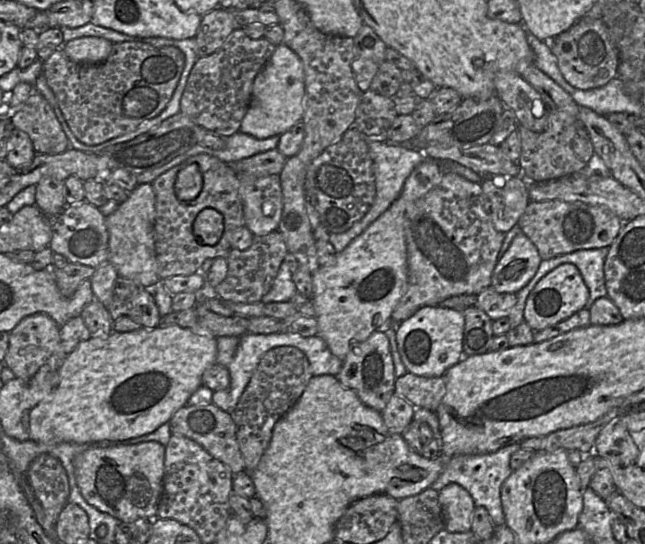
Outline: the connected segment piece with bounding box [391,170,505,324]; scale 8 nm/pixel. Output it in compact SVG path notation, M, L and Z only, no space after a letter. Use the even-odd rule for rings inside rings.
M442 170L441 181L407 208L404 230L408 282L406 291L392 314L393 323L401 323L422 307L440 305L445 299L456 295L478 295L491 286L491 277L505 234L495 229L491 217L484 210L482 193L481 184L469 181L456 173Z

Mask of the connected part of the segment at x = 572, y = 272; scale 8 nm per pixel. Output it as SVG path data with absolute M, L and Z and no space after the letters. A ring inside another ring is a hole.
M571 263L560 264L542 277L529 293L524 308L524 320L534 331L545 329L583 309L588 298L589 291L578 268Z

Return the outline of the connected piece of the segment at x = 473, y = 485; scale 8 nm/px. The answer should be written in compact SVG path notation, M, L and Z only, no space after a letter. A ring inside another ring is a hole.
M519 443L505 446L496 452L482 455L457 455L452 457L444 469L431 485L436 491L451 483L456 483L466 489L473 498L475 507L486 508L494 526L505 525L505 516L501 503L501 485L510 476L510 457L517 450L521 449Z

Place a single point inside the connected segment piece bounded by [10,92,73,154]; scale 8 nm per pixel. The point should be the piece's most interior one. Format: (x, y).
(36, 117)

